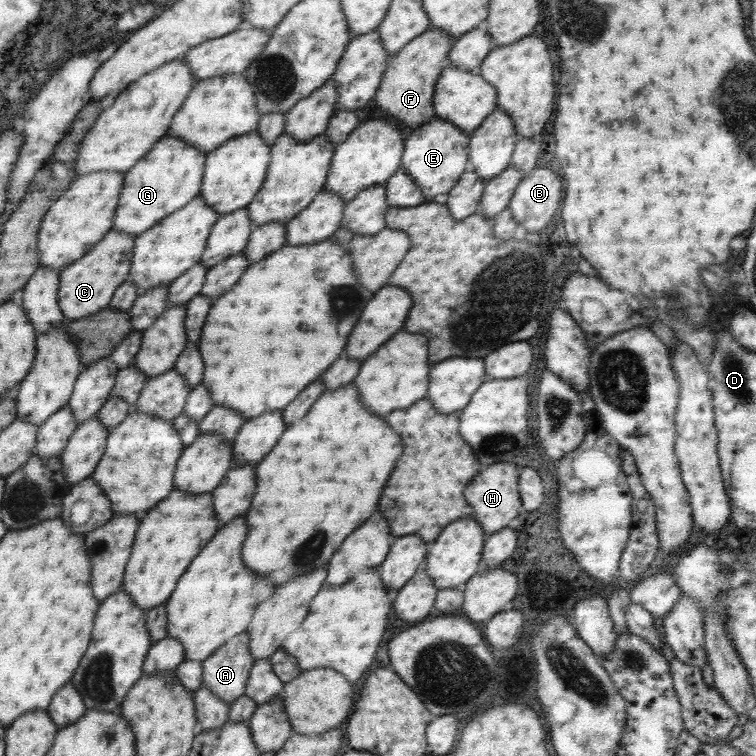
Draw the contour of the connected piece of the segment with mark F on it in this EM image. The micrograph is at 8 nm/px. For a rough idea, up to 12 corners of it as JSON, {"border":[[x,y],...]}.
{"border":[[430,27],[389,57],[373,99],[412,129],[433,93],[453,42]]}

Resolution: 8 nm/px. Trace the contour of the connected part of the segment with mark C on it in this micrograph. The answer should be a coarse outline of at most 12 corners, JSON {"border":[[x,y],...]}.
{"border":[[111,229],[59,272],[67,321],[109,306],[129,278],[133,238]]}

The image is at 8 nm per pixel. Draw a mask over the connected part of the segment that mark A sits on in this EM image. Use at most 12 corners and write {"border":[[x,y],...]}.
{"border":[[244,631],[202,663],[203,684],[222,702],[244,695],[253,659]]}

